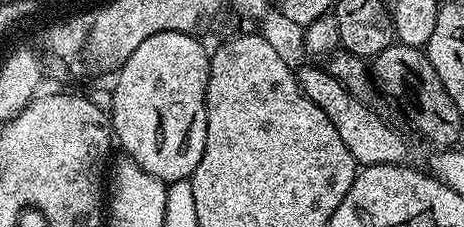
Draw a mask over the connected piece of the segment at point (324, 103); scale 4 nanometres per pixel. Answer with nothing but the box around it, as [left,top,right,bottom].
[296,65,409,167]

